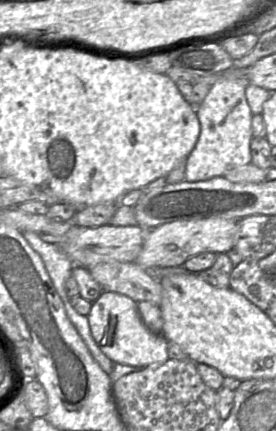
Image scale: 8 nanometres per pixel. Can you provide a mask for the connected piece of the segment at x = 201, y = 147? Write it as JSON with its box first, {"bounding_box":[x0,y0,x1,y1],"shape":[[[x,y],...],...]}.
{"bounding_box":[185,78,252,182],"shape":[[[219,78],[204,101],[195,106],[201,130],[197,143],[187,157],[185,180],[196,182],[225,176],[231,170],[251,163],[252,117],[246,98],[248,84],[243,80]]]}

